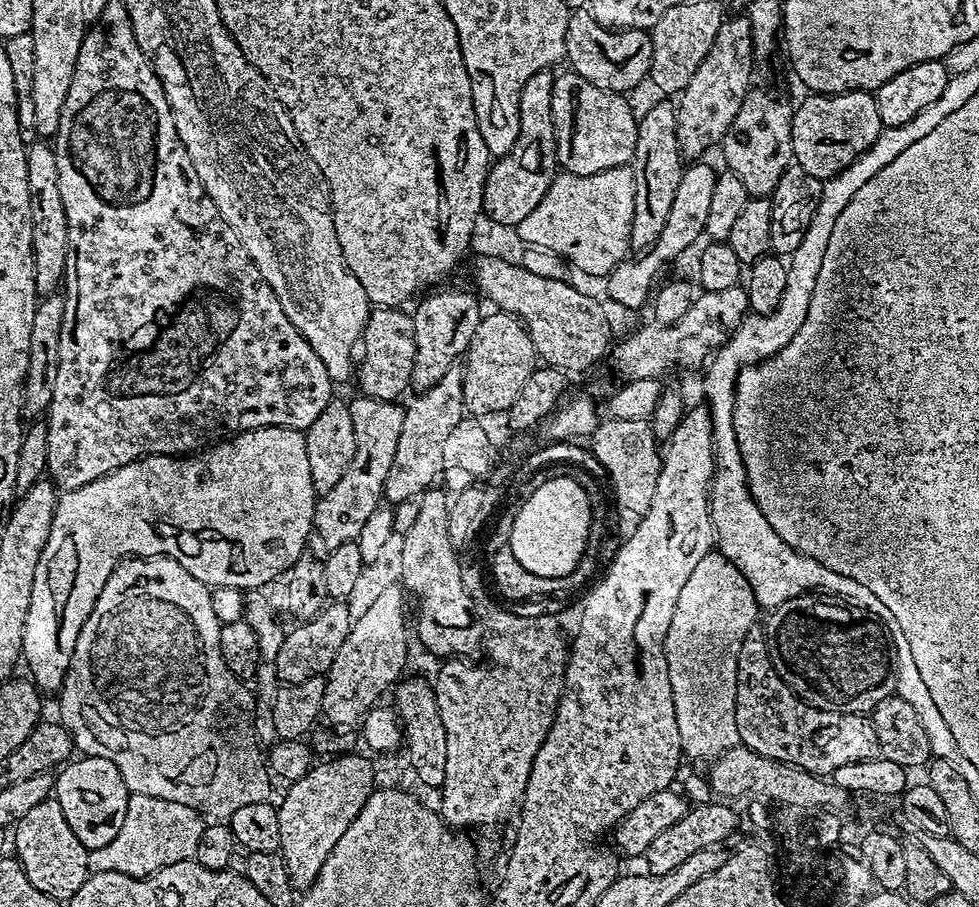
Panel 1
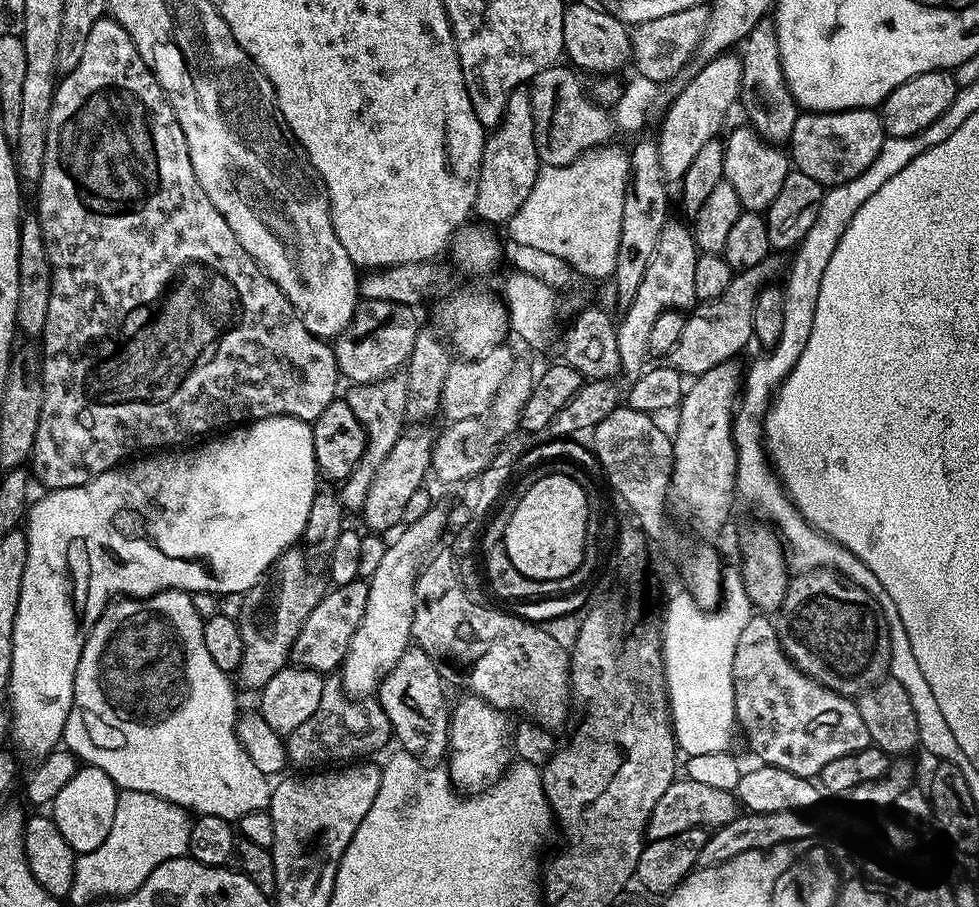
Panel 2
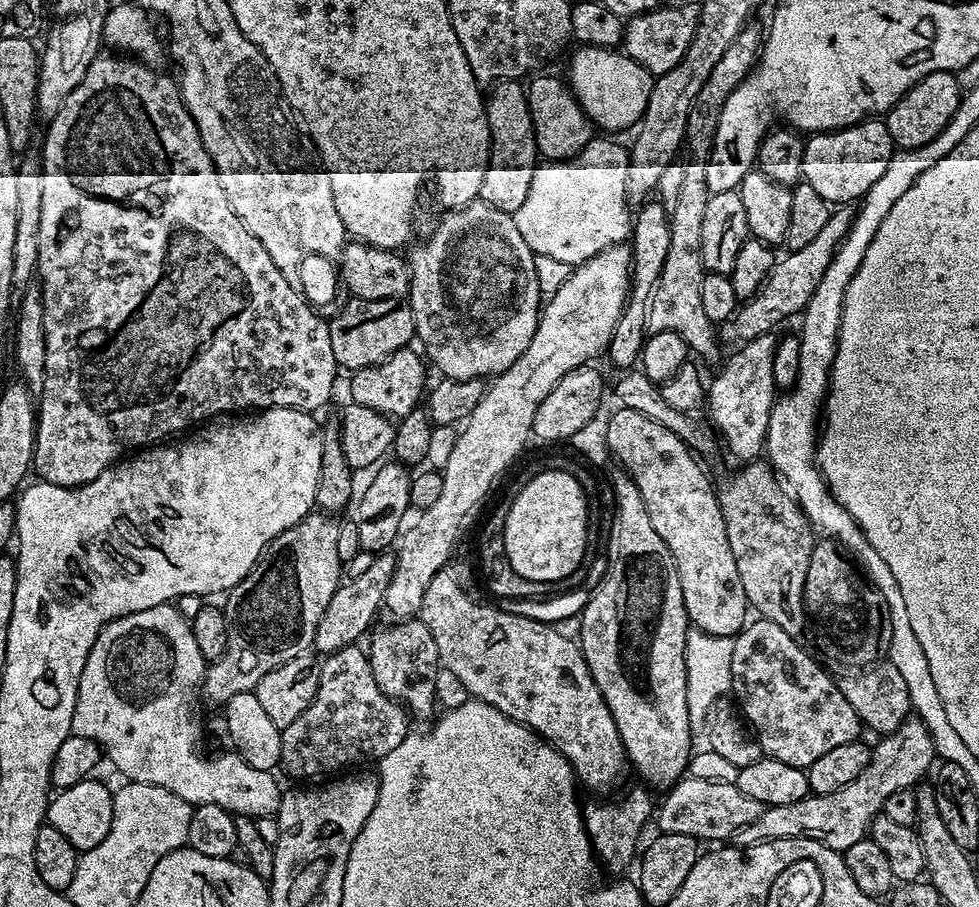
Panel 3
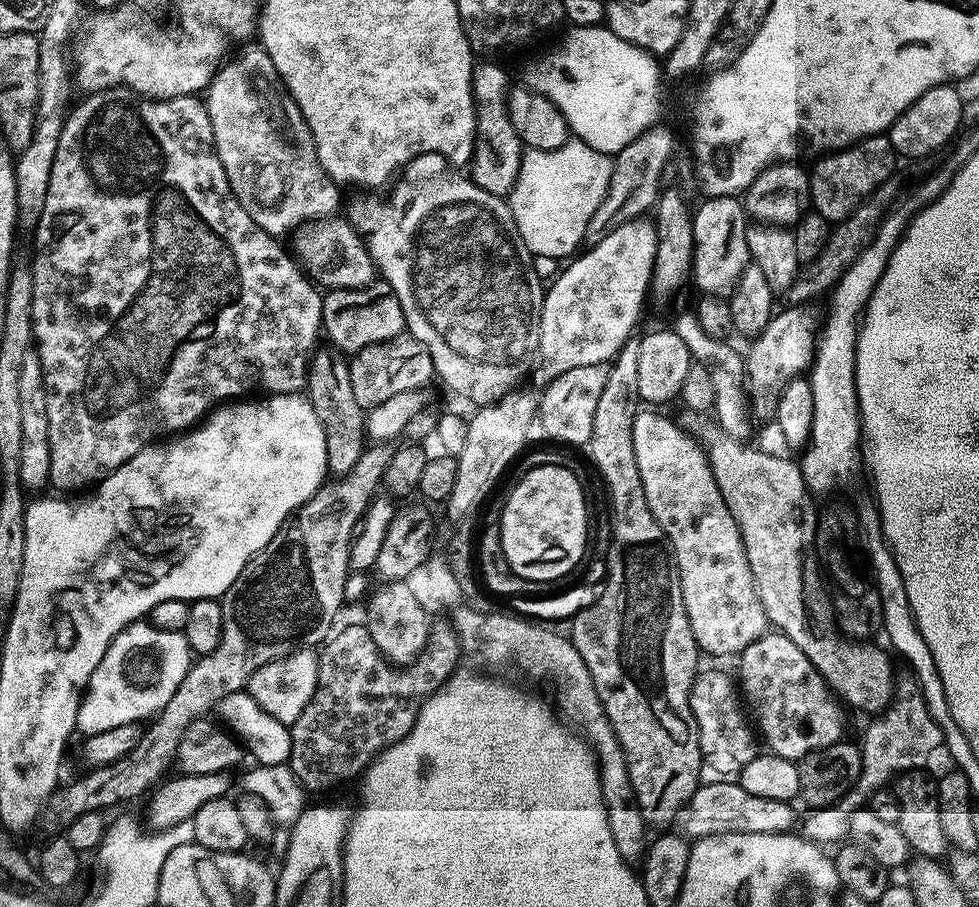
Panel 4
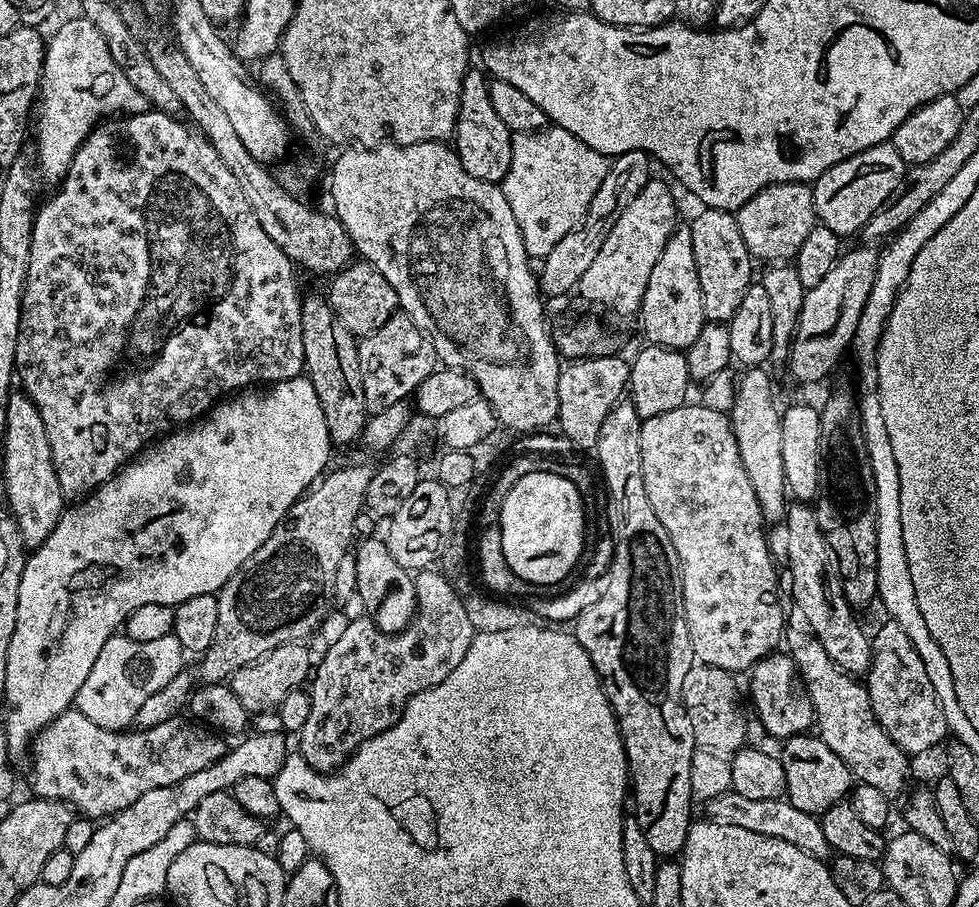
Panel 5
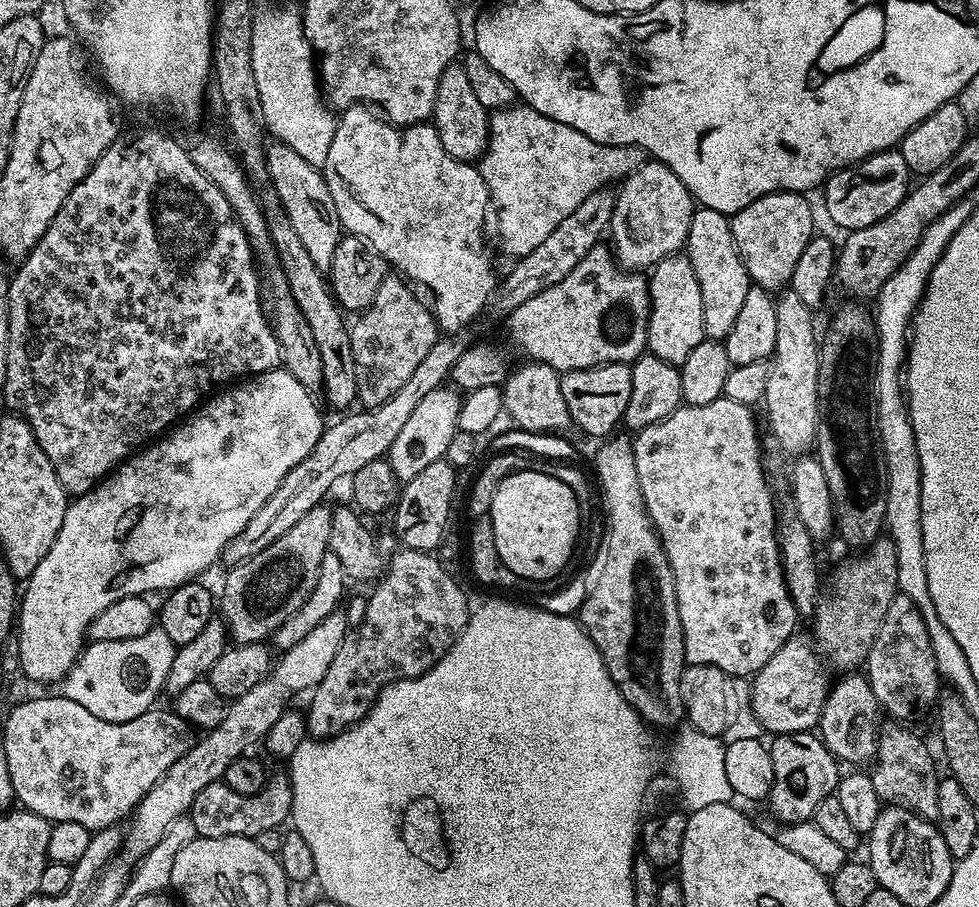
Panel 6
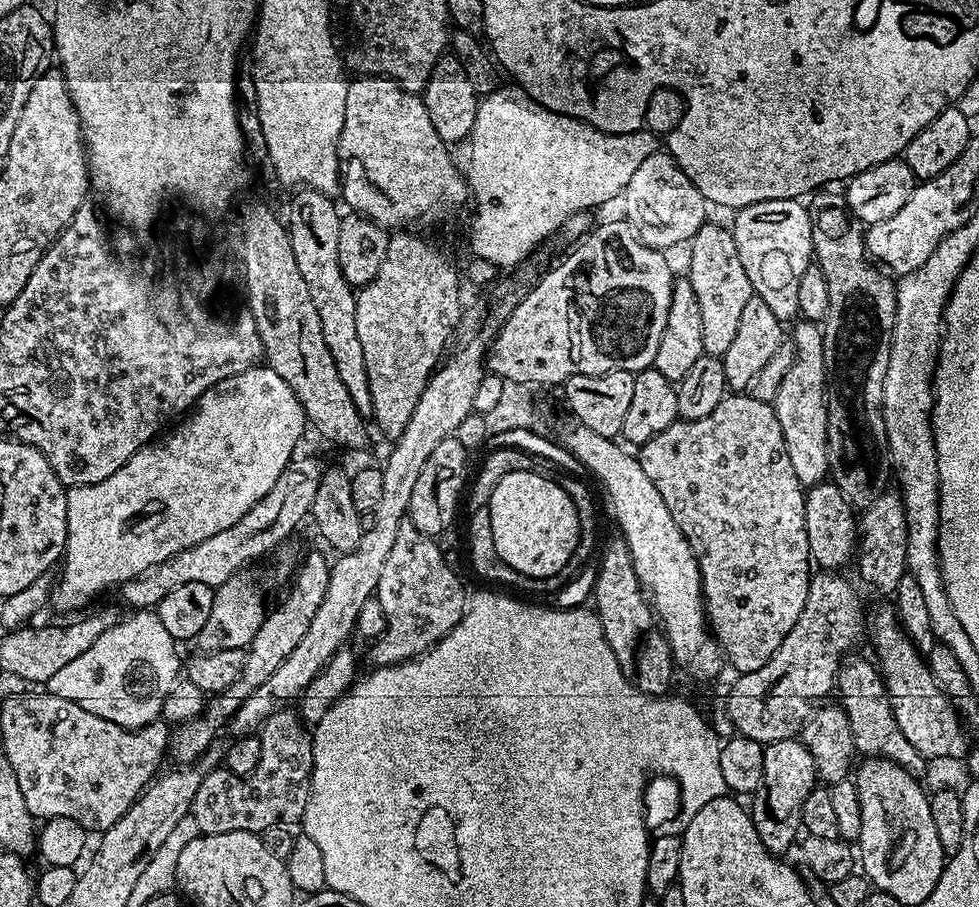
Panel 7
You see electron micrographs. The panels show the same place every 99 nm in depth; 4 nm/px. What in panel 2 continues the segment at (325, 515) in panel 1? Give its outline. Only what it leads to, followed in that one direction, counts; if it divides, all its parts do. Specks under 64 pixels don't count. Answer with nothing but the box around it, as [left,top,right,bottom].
[338,374,409,513]

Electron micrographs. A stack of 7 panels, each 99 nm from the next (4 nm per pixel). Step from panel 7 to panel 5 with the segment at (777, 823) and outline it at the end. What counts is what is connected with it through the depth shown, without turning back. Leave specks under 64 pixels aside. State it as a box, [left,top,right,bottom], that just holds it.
[778,735,854,814]

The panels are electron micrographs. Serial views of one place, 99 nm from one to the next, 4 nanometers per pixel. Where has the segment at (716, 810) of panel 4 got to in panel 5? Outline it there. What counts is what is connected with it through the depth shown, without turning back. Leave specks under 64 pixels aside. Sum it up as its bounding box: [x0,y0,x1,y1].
[707,790,833,861]

